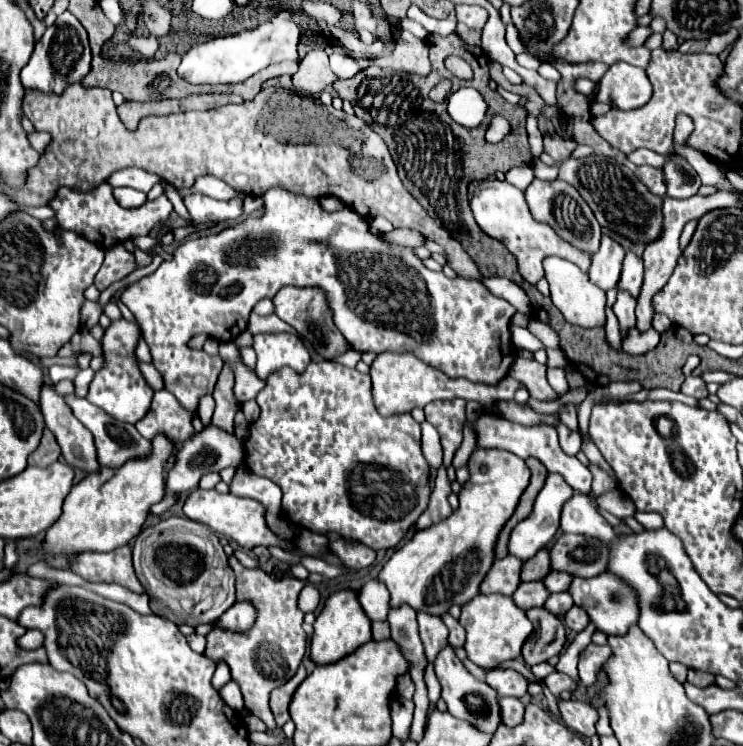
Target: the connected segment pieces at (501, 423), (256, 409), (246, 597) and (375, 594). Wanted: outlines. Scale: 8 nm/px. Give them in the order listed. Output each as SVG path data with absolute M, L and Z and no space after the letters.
M481 411L475 421L471 423L471 429L477 435L477 445L475 449L503 449L509 453L515 453L521 459L529 459L535 457L537 461L541 461L547 471L553 473L561 473L565 477L565 481L575 489L575 491L589 491L591 489L591 473L589 469L577 459L570 457L561 451L558 441L558 433L555 428L549 425L538 425L534 427L523 427L517 423L511 423L499 415L493 415L489 411Z
M255 399L248 400L241 404L241 409L245 415L245 418L249 424L256 421L260 414L260 407Z
M233 555L229 557L229 567L235 571L235 601L247 601L255 607L257 617L255 623L247 631L233 631L233 629L223 629L215 625L207 633L207 647L205 655L219 663L227 663L231 669L231 679L239 685L243 699L245 699L245 709L259 717L269 729L275 729L275 721L269 709L269 693L287 683L303 655L305 655L305 631L301 627L303 623L303 613L297 607L297 595L303 589L303 581L293 579L293 577L283 577L281 581L273 581L269 575L263 575L263 569L247 569L243 567Z
M377 579L365 583L361 587L361 591L357 593L357 599L359 599L361 609L365 611L365 615L371 621L385 621L387 619L389 593L387 593L387 587L383 583L379 583Z

